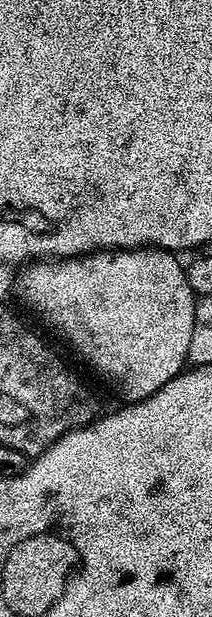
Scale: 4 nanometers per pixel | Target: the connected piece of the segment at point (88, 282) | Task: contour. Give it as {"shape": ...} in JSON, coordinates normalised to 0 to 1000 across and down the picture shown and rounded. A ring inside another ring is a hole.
{"shape":[[[561,402],[552,405],[486,405],[476,408],[410,408],[401,415],[382,418],[222,418],[212,421],[165,421],[156,425],[127,426],[118,433],[99,436],[104,441],[85,447],[85,480],[222,525],[236,532],[259,532],[302,549],[330,556],[330,564],[429,596],[443,603],[467,603],[491,614],[519,622],[542,622],[547,627],[575,634],[580,650],[627,652],[637,648],[693,648],[717,639],[736,639],[736,632],[755,632],[755,626],[774,626],[774,619],[792,619],[811,613],[830,613],[844,606],[868,601],[887,590],[887,554],[906,554],[906,535],[910,535],[910,512],[915,512],[915,494],[925,481],[906,464],[887,464],[887,451],[877,449],[877,438],[863,423],[840,423],[844,417],[816,408],[788,408],[778,402]]]}

